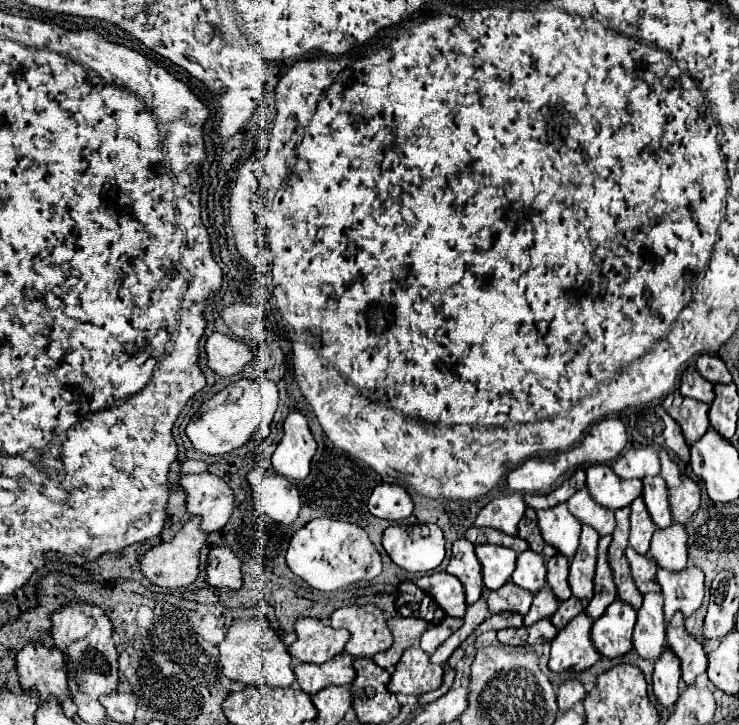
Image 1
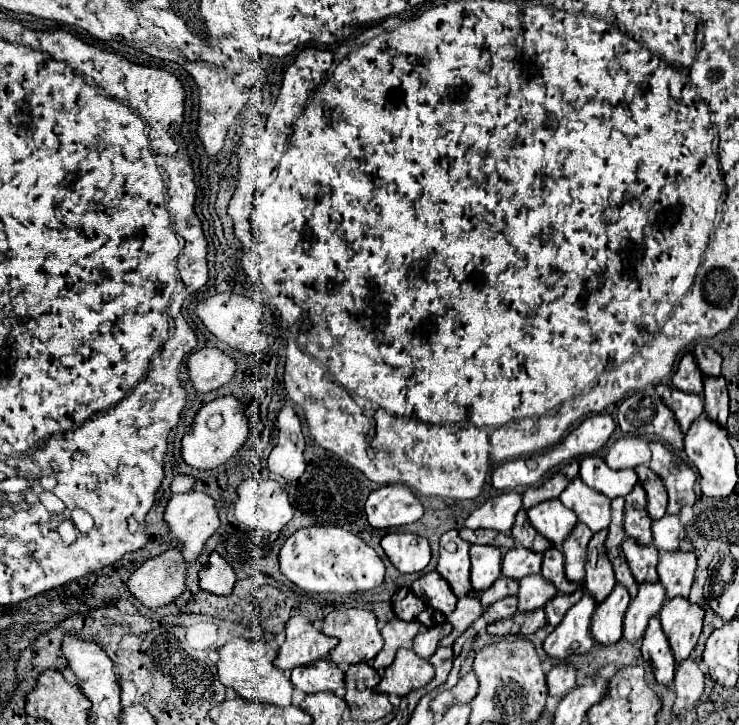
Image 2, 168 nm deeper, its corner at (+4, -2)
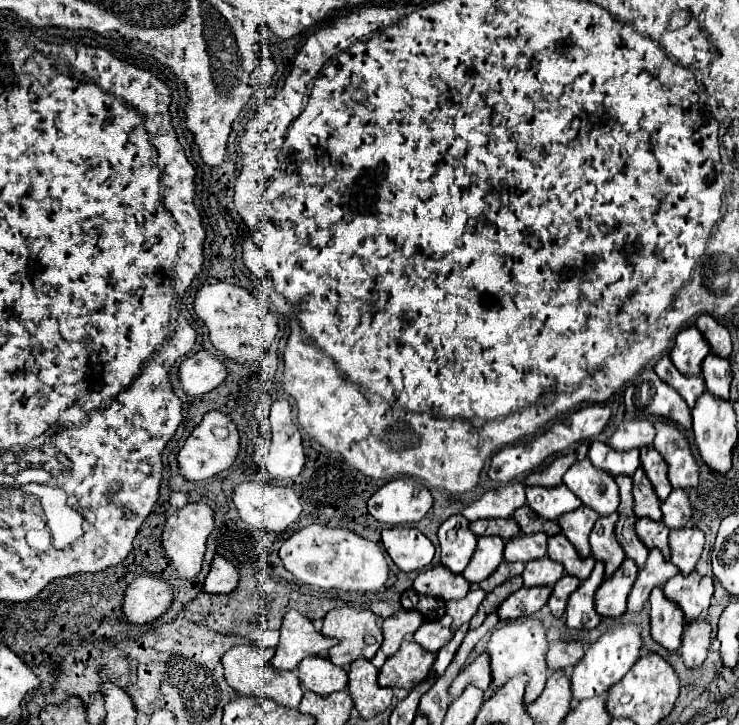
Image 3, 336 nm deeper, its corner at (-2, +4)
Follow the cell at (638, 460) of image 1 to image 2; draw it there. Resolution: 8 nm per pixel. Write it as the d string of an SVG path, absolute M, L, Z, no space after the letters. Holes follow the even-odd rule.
M624 436L610 444L604 456L606 464L612 470L622 470L622 468L636 468L640 464L650 462L650 448L644 438L638 436Z

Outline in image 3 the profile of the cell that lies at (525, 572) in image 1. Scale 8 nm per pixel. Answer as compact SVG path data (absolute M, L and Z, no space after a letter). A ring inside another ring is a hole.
M522 534L520 538L512 538L506 542L504 558L508 562L532 562L546 556L548 536L546 534Z

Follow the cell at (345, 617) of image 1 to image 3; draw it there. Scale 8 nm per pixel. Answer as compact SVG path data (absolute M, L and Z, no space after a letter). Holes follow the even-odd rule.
M350 606L330 610L324 618L322 634L340 640L338 646L330 648L328 658L342 668L356 658L370 660L384 640L382 630L376 626L376 614Z

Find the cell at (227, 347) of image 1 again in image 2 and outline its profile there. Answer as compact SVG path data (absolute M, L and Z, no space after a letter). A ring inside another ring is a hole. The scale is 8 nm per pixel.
M200 348L188 358L188 378L198 394L224 386L234 376L236 364L218 348Z

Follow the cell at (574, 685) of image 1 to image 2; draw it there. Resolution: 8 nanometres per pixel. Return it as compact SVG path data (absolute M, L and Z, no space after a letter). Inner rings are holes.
M556 664L546 674L548 694L556 698L564 698L576 686L576 668L572 664Z

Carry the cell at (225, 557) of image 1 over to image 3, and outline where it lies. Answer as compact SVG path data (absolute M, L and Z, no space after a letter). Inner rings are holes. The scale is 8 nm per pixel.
M220 554L214 556L210 572L204 580L204 590L210 594L226 594L238 586L238 570Z

